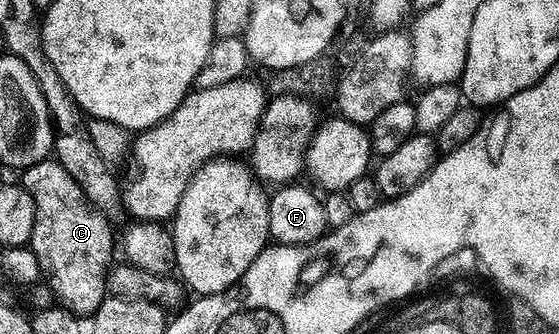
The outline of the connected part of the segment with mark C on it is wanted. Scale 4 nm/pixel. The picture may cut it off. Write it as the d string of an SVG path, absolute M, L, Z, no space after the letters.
M46 159L39 163L35 163L31 167L27 167L20 174L19 183L27 190L27 192L29 192L31 199L35 203L35 223L33 224L33 230L31 231L31 239L29 240L28 248L32 249L42 274L44 274L46 278L49 276L50 291L61 300L58 302L60 302L64 308L68 309L70 313L76 315L83 315L83 313L86 313L86 315L94 314L96 309L100 306L101 301L107 296L106 274L109 273L110 268L115 261L115 259L113 259L113 229L109 226L110 218L90 203L85 192L79 187L79 183L75 183L75 179L71 179L71 175L67 175L65 168L63 168L55 159Z

